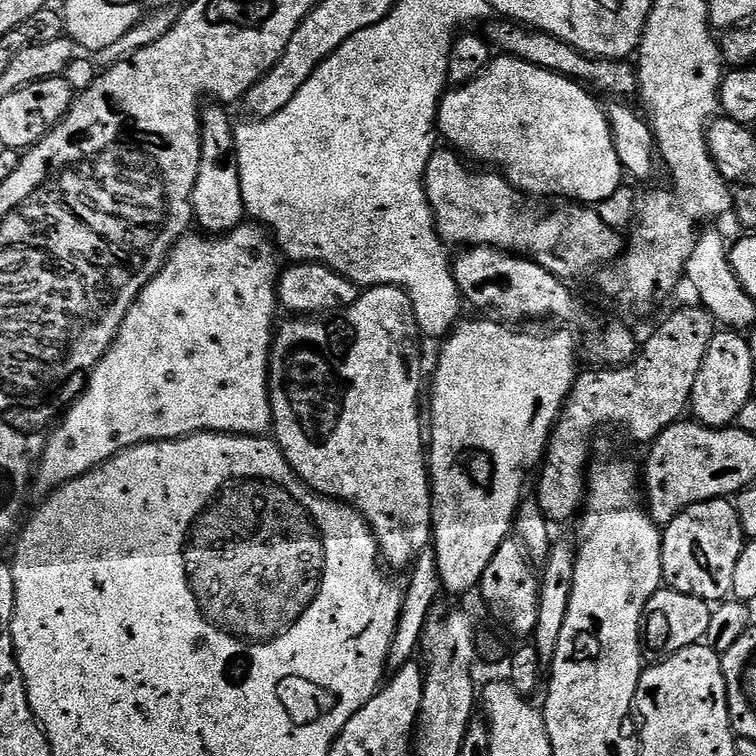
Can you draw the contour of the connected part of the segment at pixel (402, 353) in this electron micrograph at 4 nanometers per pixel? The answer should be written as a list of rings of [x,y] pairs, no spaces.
[[[387,284],[361,291],[360,300],[354,302],[354,306],[343,308],[327,318],[288,318],[285,324],[283,321],[274,333],[272,357],[268,363],[268,397],[272,399],[271,431],[284,452],[286,462],[290,462],[296,475],[321,496],[350,504],[364,515],[380,546],[383,563],[404,569],[415,563],[416,556],[423,548],[429,547],[432,530],[432,485],[426,455],[426,428],[420,425],[420,383],[426,380],[426,372],[424,376],[424,368],[420,365],[420,343],[422,337],[418,318],[414,318],[412,297],[403,288],[392,288]]]

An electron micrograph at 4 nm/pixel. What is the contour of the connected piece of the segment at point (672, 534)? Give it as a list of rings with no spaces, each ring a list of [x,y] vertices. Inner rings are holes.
[[[731,499],[690,506],[667,524],[662,539],[663,583],[669,589],[707,602],[724,602],[732,596],[734,566],[738,566],[738,554],[742,554],[746,537]]]

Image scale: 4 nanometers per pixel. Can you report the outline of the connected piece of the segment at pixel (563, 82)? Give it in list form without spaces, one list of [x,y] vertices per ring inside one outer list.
[[[500,54],[474,82],[445,91],[440,101],[438,132],[449,140],[447,143],[457,153],[476,160],[489,160],[493,169],[499,170],[509,183],[525,194],[565,196],[565,201],[577,205],[598,206],[625,183],[626,173],[620,152],[614,150],[608,113],[602,104],[600,108],[595,98],[583,83],[571,76],[560,76],[518,56]]]

